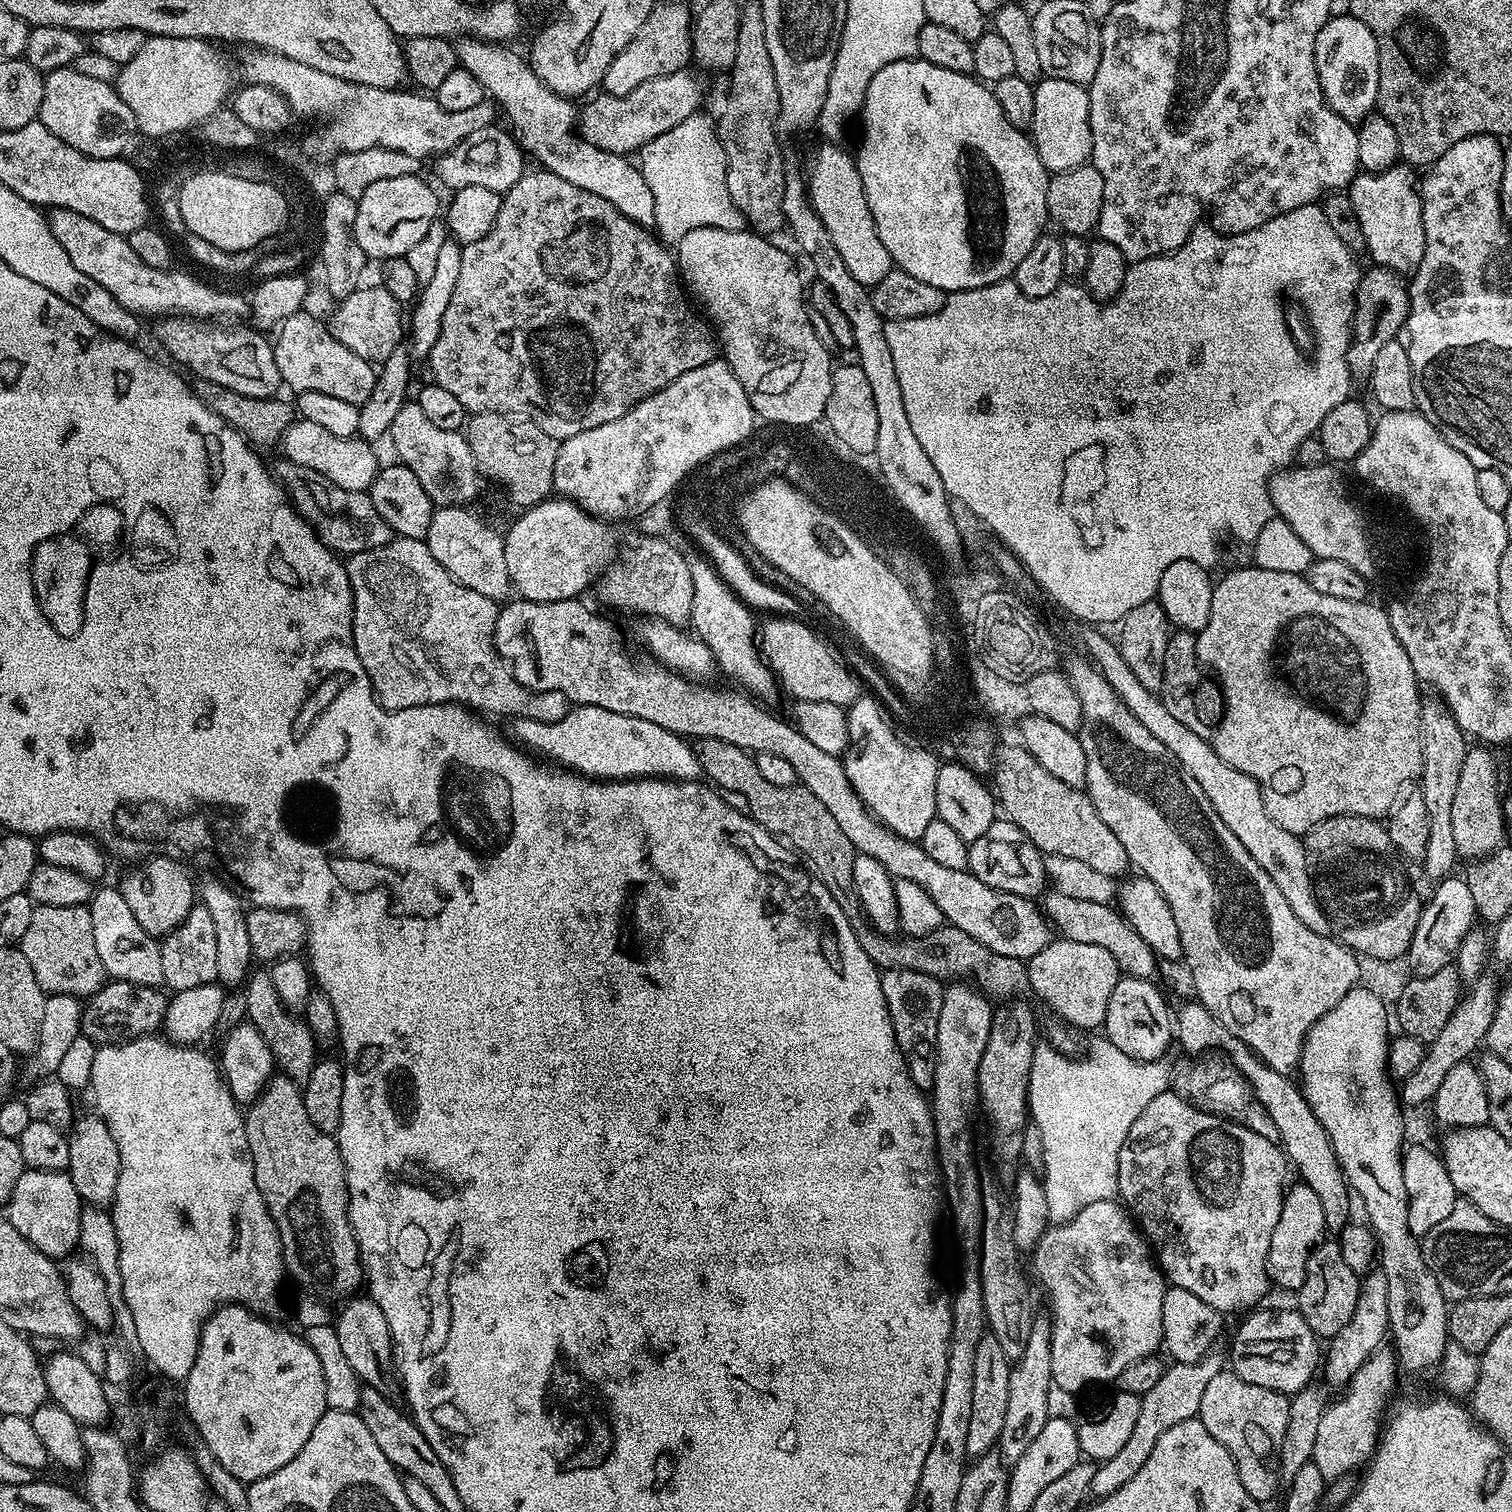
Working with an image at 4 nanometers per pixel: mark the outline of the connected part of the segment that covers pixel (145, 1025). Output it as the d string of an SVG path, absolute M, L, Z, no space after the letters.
M109 979L93 996L87 997L83 1005L80 1018L83 1035L103 1046L155 1033L163 1025L168 1009L169 997L162 993L160 988Z

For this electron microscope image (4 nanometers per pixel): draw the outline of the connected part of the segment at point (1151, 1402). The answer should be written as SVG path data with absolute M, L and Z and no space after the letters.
M1213 1350L1201 1360L1181 1364L1172 1362L1165 1367L1158 1382L1140 1397L1138 1419L1134 1431L1130 1433L1130 1439L1122 1445L1122 1450L1118 1450L1118 1454L1114 1454L1114 1458L1095 1465L1088 1487L1093 1497L1109 1496L1114 1494L1114 1490L1122 1490L1122 1486L1126 1486L1126 1482L1130 1482L1130 1478L1134 1478L1138 1470L1142 1470L1146 1458L1150 1458L1150 1450L1154 1450L1158 1438L1162 1438L1162 1434L1166 1434L1170 1426L1178 1426L1178 1422L1199 1417L1206 1385L1213 1380L1214 1374L1225 1371L1226 1368L1225 1357L1223 1360L1218 1353L1219 1351Z

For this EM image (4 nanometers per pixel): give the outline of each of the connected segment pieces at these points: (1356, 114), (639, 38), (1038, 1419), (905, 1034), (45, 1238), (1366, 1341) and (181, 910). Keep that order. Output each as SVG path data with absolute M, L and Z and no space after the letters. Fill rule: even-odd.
M1350 14L1333 16L1318 30L1314 46L1316 69L1324 97L1330 107L1343 120L1359 125L1367 116L1373 115L1378 98L1378 42L1366 26Z
M657 2L650 10L646 22L642 22L642 30L638 30L629 44L614 58L602 81L602 88L609 96L625 96L634 90L634 86L642 86L642 82L650 82L650 78L662 78L666 74L674 74L689 67L688 59L694 56L692 46L693 13L688 13L684 4L664 4Z
M1037 1314L1034 1326L1030 1326L1030 1342L1026 1342L1026 1350L1015 1361L1010 1374L1010 1395L1006 1405L1006 1423L1002 1425L1002 1434L998 1451L1003 1463L1016 1465L1018 1458L1026 1454L1030 1442L1038 1438L1042 1426L1046 1426L1050 1409L1048 1409L1048 1391L1053 1391L1052 1382L1052 1322L1047 1315Z
M889 968L881 971L880 981L882 982L882 994L886 998L886 1006L890 1014L890 1022L894 1026L896 1041L900 1047L900 1053L904 1055L904 1064L908 1068L910 1078L920 1087L921 1092L931 1093L936 1069L936 1046L933 1041L938 1034L938 1014L942 1011L945 985L930 974L922 974L918 970L909 968Z
M28 1168L18 1178L14 1194L10 1194L6 1215L10 1226L22 1234L42 1254L67 1258L77 1251L80 1242L80 1210L82 1201L67 1171L51 1172Z
M1373 1270L1363 1277L1358 1290L1358 1302L1354 1306L1354 1318L1338 1330L1338 1334L1327 1341L1328 1357L1322 1360L1322 1376L1336 1387L1343 1389L1352 1381L1352 1376L1358 1374L1358 1366L1370 1358L1370 1354L1385 1343L1390 1329L1390 1282L1386 1274L1379 1270ZM1385 1336L1385 1340L1384 1340Z
M150 856L141 859L135 866L129 868L132 869L118 881L122 898L126 898L130 910L134 910L134 918L138 918L138 923L142 925L142 930L146 930L146 934L157 938L169 936L183 922L186 914L190 914L190 910L198 900L198 892L194 887L194 880L192 884L191 874L184 869L187 867L181 861L173 860L170 856Z

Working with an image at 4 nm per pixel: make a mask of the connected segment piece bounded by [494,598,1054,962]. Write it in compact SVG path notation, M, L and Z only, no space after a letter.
M512 598L500 608L494 626L494 646L497 654L512 670L512 676L523 688L531 692L561 692L573 705L602 706L602 710L614 710L614 714L630 714L630 718L646 718L646 722L658 722L666 730L685 738L707 738L721 740L747 750L749 753L765 752L778 754L785 762L790 762L800 787L810 790L830 815L838 822L846 838L861 856L872 856L896 880L918 882L930 898L934 898L934 906L943 914L947 923L958 930L966 930L970 938L982 942L994 954L1006 954L1006 958L1018 958L1025 962L1031 960L1038 950L1042 950L1054 939L1054 929L1048 923L1041 905L1035 899L1018 894L1006 894L1006 890L994 890L994 886L986 886L986 882L978 882L974 874L967 870L949 870L946 866L934 862L930 854L914 840L907 840L894 834L886 825L877 820L854 790L850 778L846 778L844 762L840 756L826 754L819 746L814 746L810 738L806 738L800 729L787 719L779 720L770 712L766 712L759 703L753 702L747 695L735 696L732 692L703 692L688 677L674 672L670 668L656 662L647 662L639 668L628 657L624 644L620 641L620 632L604 616L591 612L584 605L583 599L559 600L558 602L534 602L523 598Z

